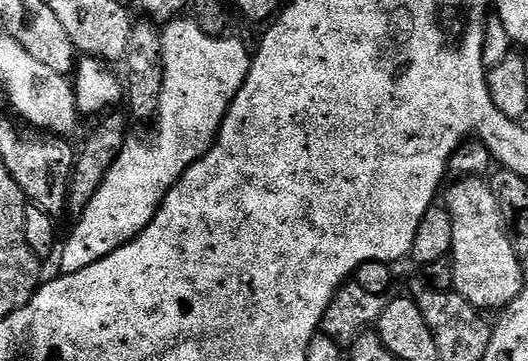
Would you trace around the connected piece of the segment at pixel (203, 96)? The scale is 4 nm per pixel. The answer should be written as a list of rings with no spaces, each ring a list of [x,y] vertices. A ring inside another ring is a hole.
[[[180,16],[166,23],[161,33],[165,80],[161,88],[159,110],[153,119],[155,131],[152,132],[151,139],[128,137],[117,160],[113,160],[113,168],[109,168],[101,188],[97,188],[93,200],[89,200],[89,208],[85,208],[82,216],[72,225],[75,227],[72,228],[67,243],[64,246],[62,243],[57,254],[59,274],[72,274],[81,272],[81,268],[89,268],[89,264],[109,256],[117,248],[133,241],[147,227],[149,220],[153,220],[153,216],[159,211],[163,197],[170,192],[171,185],[214,144],[227,110],[231,107],[231,101],[247,79],[252,55],[249,53],[249,46],[247,50],[246,44],[241,39],[206,35],[187,16]]]

